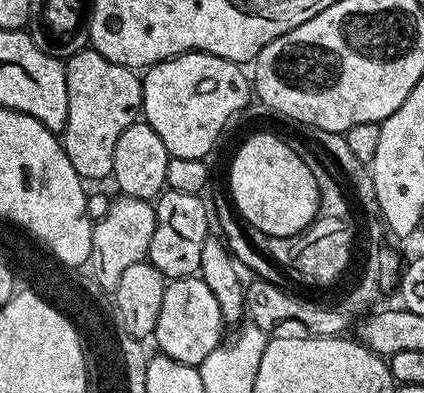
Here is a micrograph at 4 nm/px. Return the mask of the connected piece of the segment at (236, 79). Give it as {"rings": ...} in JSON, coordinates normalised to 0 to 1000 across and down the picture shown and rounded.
{"rings":[[[436,132],[429,142],[413,142],[403,153],[384,153],[377,163],[358,163],[344,176],[337,206],[337,280],[335,293],[342,298],[344,313],[361,321],[361,331],[370,331],[370,341],[380,351],[380,361],[389,361],[396,387],[417,402],[465,402],[467,407],[495,399],[498,374],[517,356],[517,344],[526,336],[526,323],[571,280],[583,265],[583,242],[590,247],[597,234],[594,216],[587,211],[587,193],[573,186],[575,176],[566,165],[554,163],[547,153],[531,148],[512,148],[491,132]]]}

